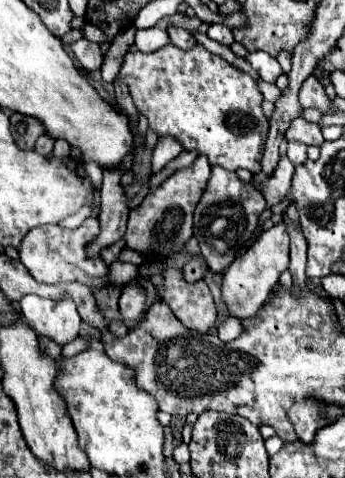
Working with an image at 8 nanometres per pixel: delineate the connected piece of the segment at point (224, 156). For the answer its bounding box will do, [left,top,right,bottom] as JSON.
[117,43,269,173]

